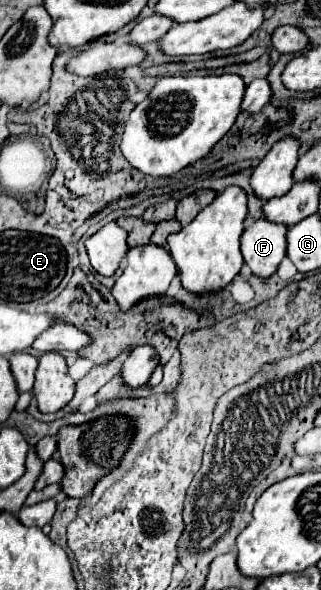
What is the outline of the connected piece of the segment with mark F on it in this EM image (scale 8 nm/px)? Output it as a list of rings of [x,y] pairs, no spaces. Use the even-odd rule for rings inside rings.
[[[255,220],[241,236],[241,254],[251,272],[263,280],[271,278],[287,252],[287,228],[267,220]]]

